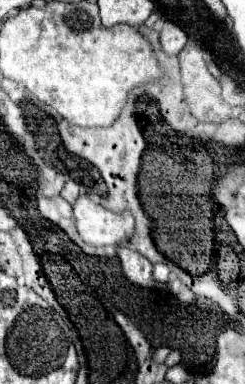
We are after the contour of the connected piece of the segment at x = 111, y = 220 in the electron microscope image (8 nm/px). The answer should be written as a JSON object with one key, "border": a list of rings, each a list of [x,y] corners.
{"border":[[[87,195],[77,197],[75,207],[75,225],[83,241],[91,245],[119,245],[129,239],[133,233],[133,215],[131,213],[113,213],[97,203],[93,203]]]}

